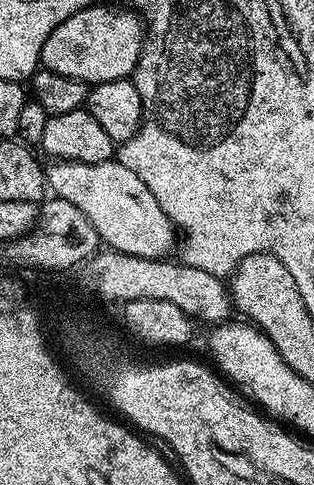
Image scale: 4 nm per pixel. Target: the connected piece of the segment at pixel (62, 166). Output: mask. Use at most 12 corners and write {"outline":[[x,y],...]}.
{"outline":[[114,158],[57,159],[52,196],[110,250],[170,256],[177,232],[145,181]]}

